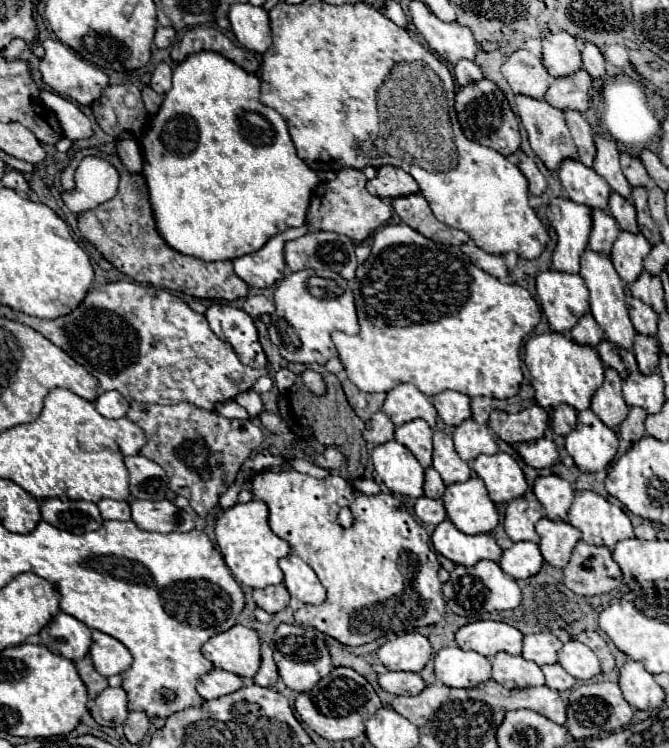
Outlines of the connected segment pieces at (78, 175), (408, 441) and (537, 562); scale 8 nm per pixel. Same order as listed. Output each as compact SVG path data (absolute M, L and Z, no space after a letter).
M87 156L75 172L75 190L63 192L61 198L71 212L81 214L113 198L117 194L117 186L119 186L117 170L101 158Z
M419 418L395 428L395 440L407 446L423 468L431 466L431 454L433 454L431 436L433 436L433 430L427 426L425 420L419 420Z
M515 542L509 550L503 552L499 566L515 580L529 578L541 570L543 556L535 542Z

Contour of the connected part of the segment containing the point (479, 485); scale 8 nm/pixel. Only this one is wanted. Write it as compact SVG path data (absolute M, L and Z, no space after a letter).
M479 476L449 484L443 494L449 520L465 534L487 534L499 524L499 514Z

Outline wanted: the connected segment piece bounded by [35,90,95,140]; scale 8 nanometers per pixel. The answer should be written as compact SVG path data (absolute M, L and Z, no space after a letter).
M41 90L35 100L43 106L47 106L49 110L55 112L61 128L63 128L63 134L69 138L69 140L83 140L83 138L91 138L95 136L95 130L91 126L91 120L79 110L79 106L75 106L73 102L69 102L67 98L55 94L55 92L47 92L47 90Z

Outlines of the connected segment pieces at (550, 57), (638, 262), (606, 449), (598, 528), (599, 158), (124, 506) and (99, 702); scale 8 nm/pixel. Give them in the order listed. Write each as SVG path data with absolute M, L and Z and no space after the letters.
M555 30L543 40L543 64L551 76L569 76L581 68L577 40L565 30Z
M627 230L619 232L611 248L611 260L615 270L627 284L631 284L643 272L643 258L649 254L649 250L651 244L641 232L639 234Z
M587 408L577 414L575 428L565 436L565 448L583 472L599 472L617 454L617 434Z
M583 490L575 496L569 510L569 522L581 530L581 538L589 544L613 548L619 540L633 538L629 516L617 504L593 490Z
M595 136L597 154L593 160L593 170L607 180L611 190L619 192L625 198L631 198L631 186L623 176L623 170L619 166L619 148L613 140L607 140L603 136Z
M103 498L99 502L99 510L105 520L129 520L131 518L131 506L127 500Z
M117 686L117 688L105 688L97 698L91 708L91 716L95 718L97 724L101 726L121 726L125 724L129 710L127 710L127 692Z

